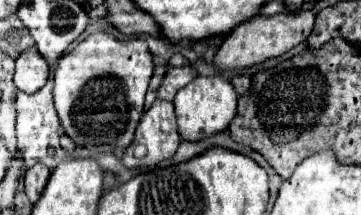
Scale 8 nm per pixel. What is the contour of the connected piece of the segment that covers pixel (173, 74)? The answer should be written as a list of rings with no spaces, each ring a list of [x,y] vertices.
[[[190,64],[188,66],[178,66],[178,68],[168,66],[168,70],[166,70],[164,78],[162,78],[162,84],[158,88],[158,98],[174,100],[176,92],[182,86],[186,86],[192,80],[192,76],[196,76],[196,70]]]

